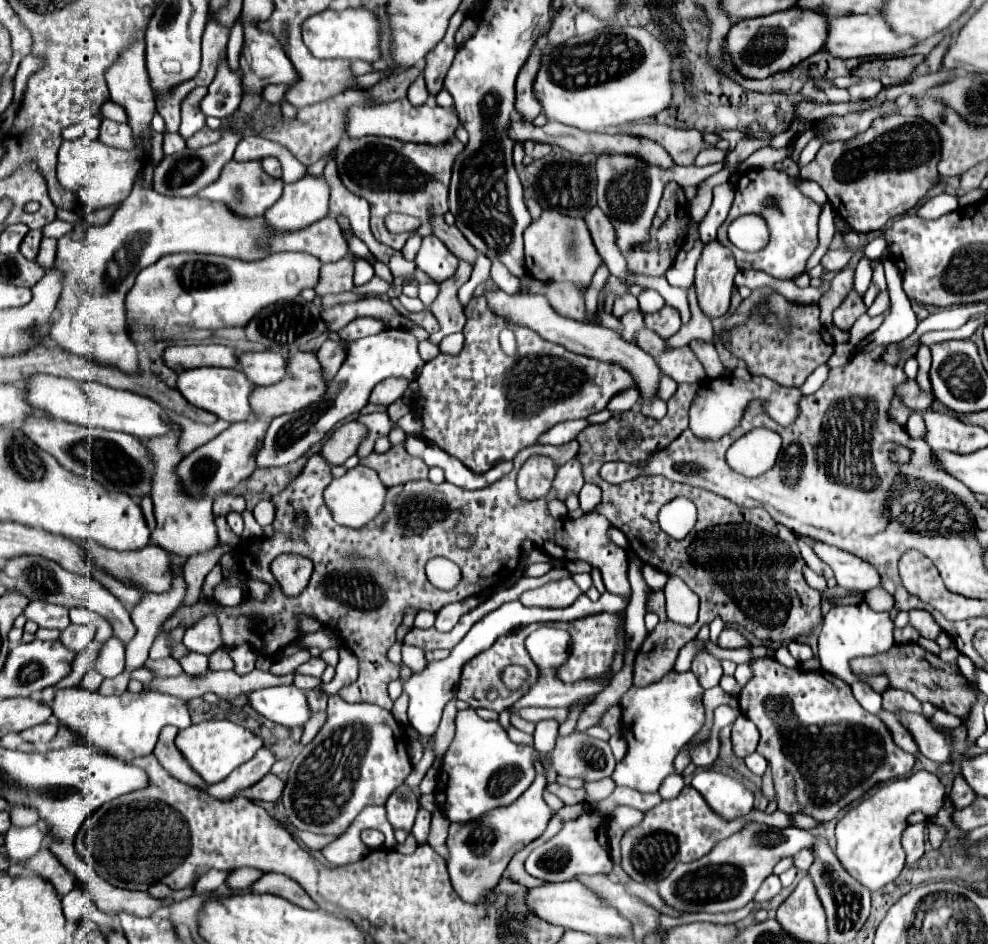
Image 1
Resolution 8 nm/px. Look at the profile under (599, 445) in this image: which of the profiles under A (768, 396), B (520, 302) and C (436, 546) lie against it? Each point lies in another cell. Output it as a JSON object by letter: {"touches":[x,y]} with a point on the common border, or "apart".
{"A":{"touches":[690,405]},"B":{"touches":[654,417]},"C":{"touches":[578,446]}}

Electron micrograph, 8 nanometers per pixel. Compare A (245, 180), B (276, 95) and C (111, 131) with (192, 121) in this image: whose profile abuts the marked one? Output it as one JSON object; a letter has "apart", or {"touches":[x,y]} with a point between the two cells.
{"A":"apart","B":"apart","C":"apart"}

